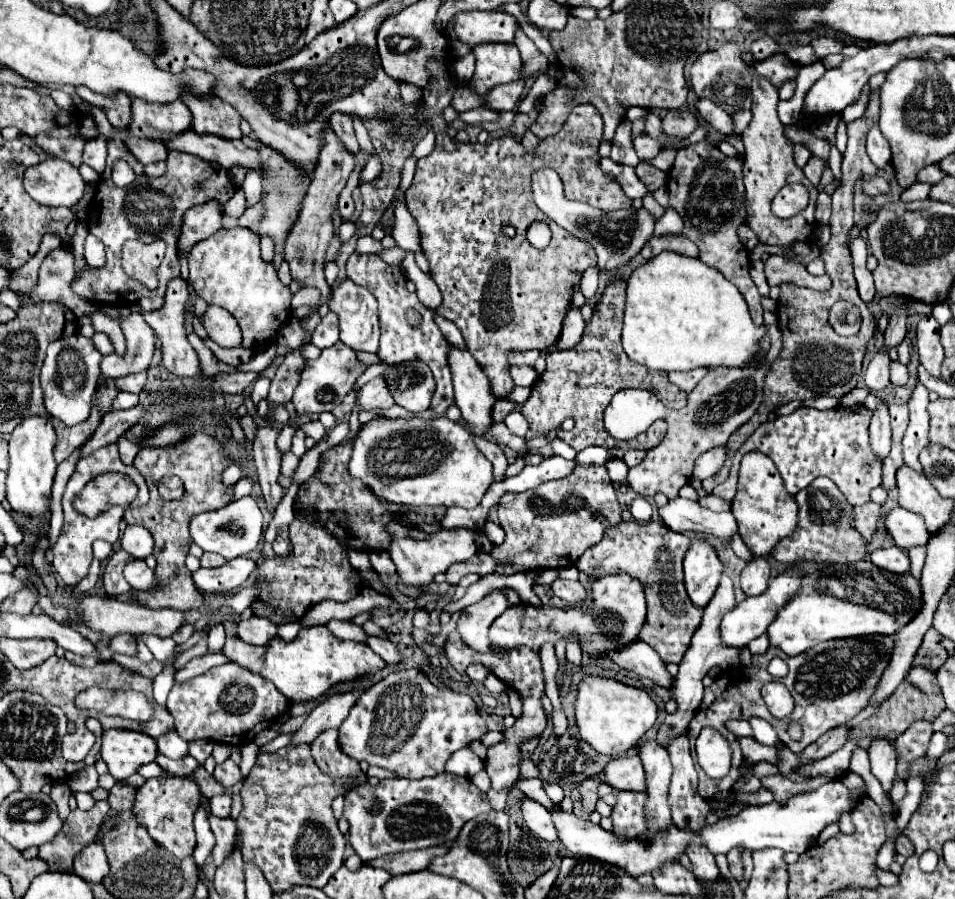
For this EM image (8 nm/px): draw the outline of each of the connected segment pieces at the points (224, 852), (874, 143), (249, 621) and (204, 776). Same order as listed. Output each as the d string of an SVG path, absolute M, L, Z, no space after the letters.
M210 816L210 826L216 836L216 846L212 850L212 860L216 866L222 866L234 852L236 844L236 824L234 820L222 820Z
M874 126L868 132L866 150L868 150L868 156L870 156L872 164L876 164L878 168L886 168L890 164L892 154L890 154L890 148L888 148L888 140L884 140L884 136L882 136L878 126Z
M250 616L238 624L236 634L248 644L266 644L272 636L276 636L276 624L266 616Z
M198 766L198 768L190 774L190 778L200 786L202 794L204 794L206 798L212 798L212 796L218 796L220 792L226 792L224 788L220 788L220 784L214 780L214 776L204 770L204 766Z

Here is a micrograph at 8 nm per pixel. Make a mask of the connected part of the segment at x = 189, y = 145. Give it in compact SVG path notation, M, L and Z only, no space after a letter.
M192 128L188 132L170 136L168 140L164 140L164 146L168 150L180 150L216 162L222 168L232 168L234 164L240 164L244 168L262 168L260 156L254 148L246 148L240 140L198 134Z

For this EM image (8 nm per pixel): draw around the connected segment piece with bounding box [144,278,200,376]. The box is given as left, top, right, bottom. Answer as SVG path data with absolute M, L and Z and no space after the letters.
M172 278L168 282L166 294L164 294L164 308L144 314L144 318L148 320L148 324L152 326L152 330L156 332L156 336L162 342L164 366L170 372L174 372L176 376L194 376L198 372L198 366L200 366L198 356L196 356L194 348L188 344L188 334L186 334L186 308L188 308L188 302L190 302L188 282L184 278Z

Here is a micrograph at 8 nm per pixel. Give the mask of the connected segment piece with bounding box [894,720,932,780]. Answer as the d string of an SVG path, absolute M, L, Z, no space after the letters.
M918 720L894 740L894 748L896 748L896 754L898 754L896 776L900 780L906 780L912 760L920 758L926 752L930 738L932 738L932 722Z

